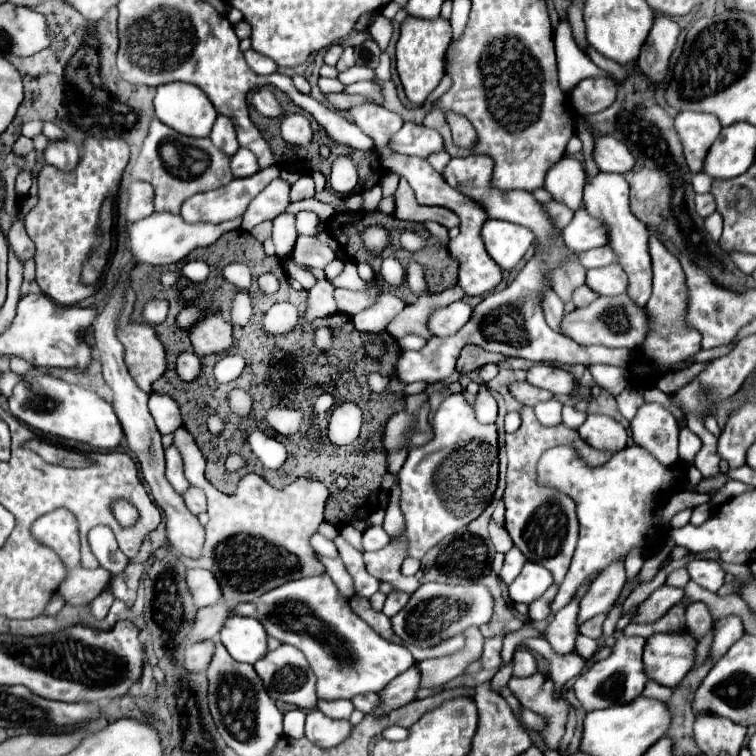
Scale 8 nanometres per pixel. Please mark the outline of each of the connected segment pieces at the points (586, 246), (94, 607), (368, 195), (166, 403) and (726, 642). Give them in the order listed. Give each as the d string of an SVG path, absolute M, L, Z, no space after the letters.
M580 208L576 210L572 222L564 228L564 240L568 242L568 246L572 246L572 250L586 252L606 246L610 240L610 232L602 220L590 216L586 208Z
M102 592L98 598L94 598L94 600L90 602L90 614L92 614L96 620L106 618L112 602L114 602L114 596L112 596L110 592Z
M374 186L374 188L370 188L370 190L364 190L362 196L364 196L364 206L362 206L360 210L362 210L362 212L372 212L372 210L376 208L376 200L378 200L378 196L380 196L380 186Z
M150 394L150 414L156 420L160 434L174 434L182 426L182 416L176 402L166 394Z
M728 616L718 620L714 624L714 640L710 646L708 660L716 664L728 652L728 648L742 638L742 634L744 634L744 626L738 616Z

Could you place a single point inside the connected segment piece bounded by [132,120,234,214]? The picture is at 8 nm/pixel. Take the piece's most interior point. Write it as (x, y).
(203, 167)

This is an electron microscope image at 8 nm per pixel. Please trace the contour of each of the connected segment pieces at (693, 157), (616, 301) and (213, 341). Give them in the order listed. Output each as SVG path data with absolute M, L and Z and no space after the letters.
M680 112L674 120L674 128L682 142L688 168L692 172L700 172L704 154L720 134L720 122L716 122L716 118L710 114Z
M620 294L616 298L600 296L590 306L576 308L576 310L568 312L562 320L562 334L582 346L600 344L600 346L608 346L608 348L634 350L644 344L648 332L650 332L650 320L648 320L646 308L636 306L626 294Z
M206 314L192 330L190 340L198 356L218 354L232 344L232 326L218 314Z

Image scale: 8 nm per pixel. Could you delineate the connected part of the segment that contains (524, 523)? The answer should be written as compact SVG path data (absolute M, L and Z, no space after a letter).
M522 406L520 410L522 424L514 434L506 434L506 454L508 454L508 476L506 476L506 492L504 492L504 506L506 506L506 530L514 542L514 546L530 560L554 574L554 582L562 582L568 566L572 562L576 540L578 540L578 518L576 518L576 504L570 496L562 494L556 488L544 486L538 482L536 466L540 456L554 446L570 446L576 450L578 458L588 466L604 466L612 454L592 450L576 430L558 424L558 426L542 426L534 414L534 408Z

